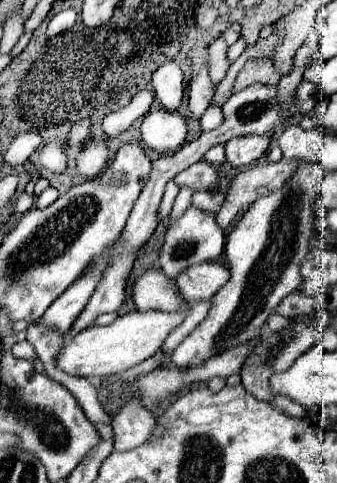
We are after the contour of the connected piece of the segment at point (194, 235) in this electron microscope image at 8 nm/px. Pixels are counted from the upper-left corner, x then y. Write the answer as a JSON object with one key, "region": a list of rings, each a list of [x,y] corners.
{"region":[[[190,206],[166,230],[164,244],[162,244],[162,250],[160,250],[160,268],[168,278],[174,278],[176,274],[180,274],[184,268],[192,266],[192,264],[206,262],[206,260],[216,260],[222,254],[222,250],[224,250],[224,232],[218,226],[214,214],[204,212],[196,206]]]}

